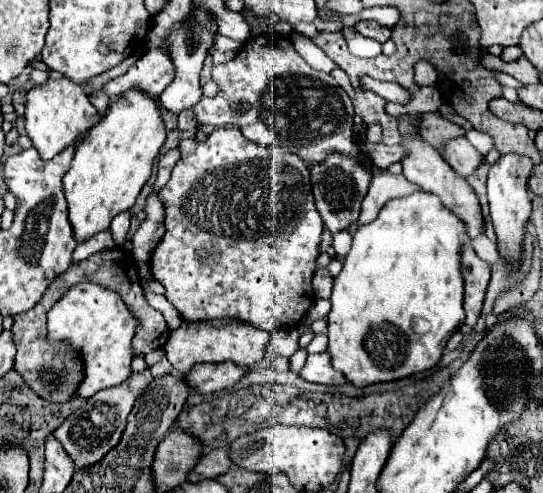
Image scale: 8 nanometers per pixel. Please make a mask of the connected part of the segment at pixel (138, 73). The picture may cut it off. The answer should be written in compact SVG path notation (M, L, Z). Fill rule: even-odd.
M165 47L149 49L125 75L111 79L105 85L105 91L111 95L111 99L117 99L127 89L141 87L145 93L157 97L163 93L163 89L175 79L175 65Z

